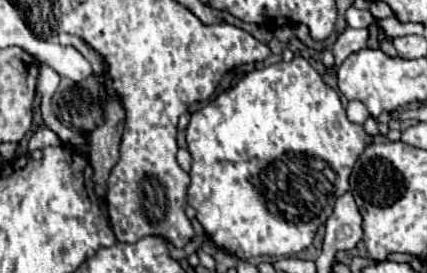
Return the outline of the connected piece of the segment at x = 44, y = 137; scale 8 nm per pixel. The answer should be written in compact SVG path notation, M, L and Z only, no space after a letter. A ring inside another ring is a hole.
M39 124L37 130L33 132L31 140L29 140L29 150L45 148L47 144L61 144L61 140L57 138L57 134L51 128L47 128L45 124Z

